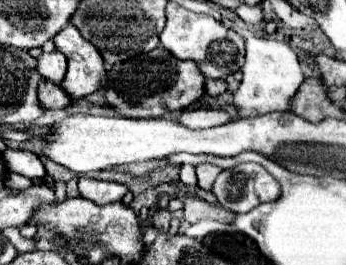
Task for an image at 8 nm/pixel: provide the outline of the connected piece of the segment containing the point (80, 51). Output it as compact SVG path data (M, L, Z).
M71 23L53 37L53 43L63 55L67 55L67 72L61 89L71 99L81 99L97 91L105 75L103 57L99 51L85 41Z

